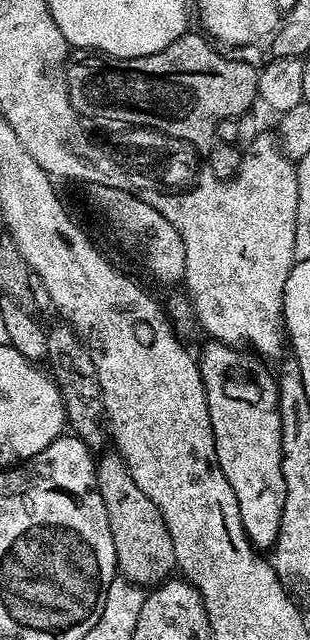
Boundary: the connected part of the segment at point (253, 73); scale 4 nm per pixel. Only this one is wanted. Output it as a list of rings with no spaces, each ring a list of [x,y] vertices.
[[[187,31],[155,55],[106,57],[89,51],[78,56],[78,61],[70,60],[65,78],[73,112],[120,117],[121,124],[130,127],[136,121],[145,122],[148,128],[160,125],[168,129],[168,138],[174,142],[184,138],[196,147],[208,146],[220,120],[241,119],[253,101],[255,105],[258,70],[236,56],[224,57],[220,48],[212,49],[198,33]]]

